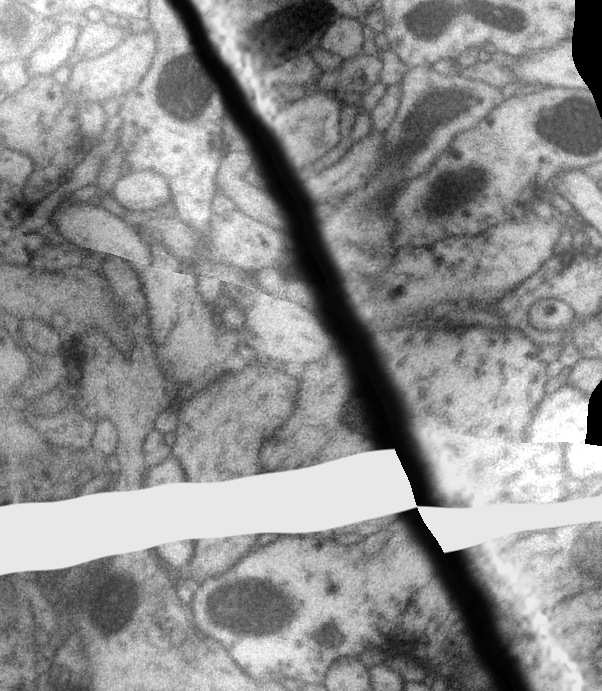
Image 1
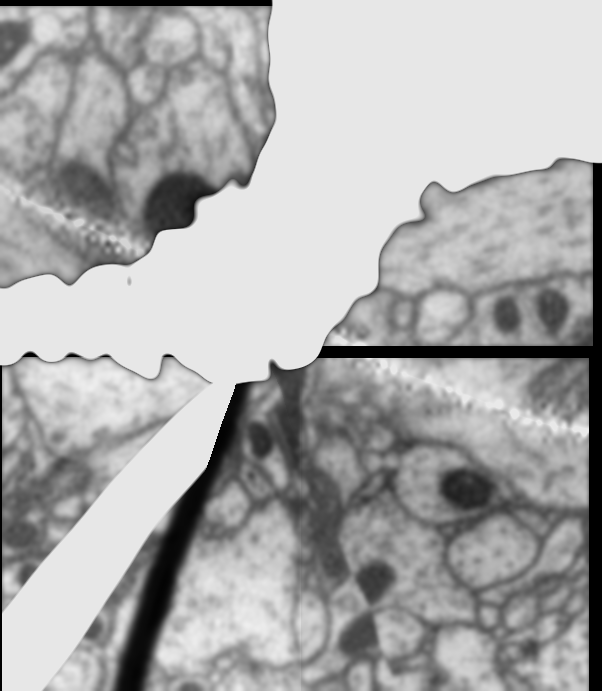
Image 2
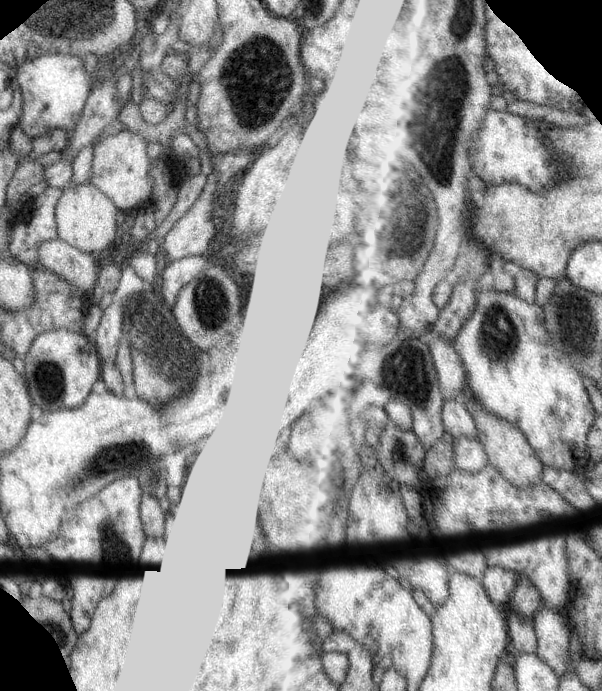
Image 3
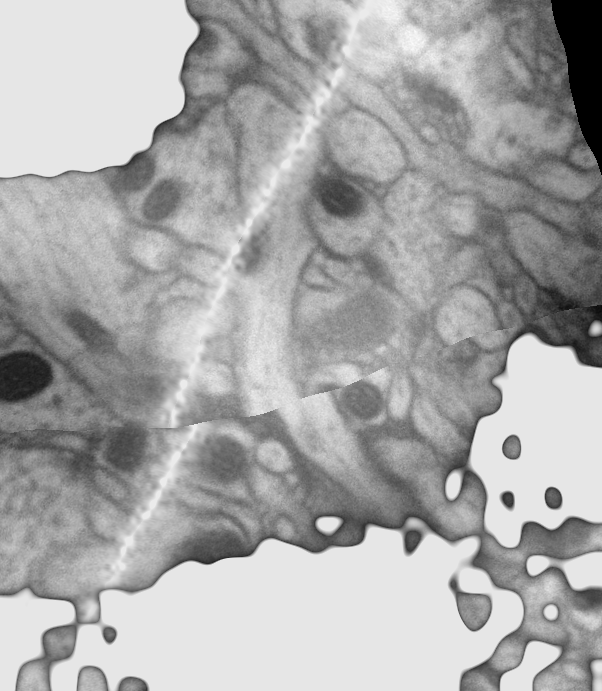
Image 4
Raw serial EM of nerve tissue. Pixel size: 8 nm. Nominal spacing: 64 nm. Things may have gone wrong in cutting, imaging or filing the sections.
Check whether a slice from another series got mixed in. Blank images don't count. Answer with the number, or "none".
1

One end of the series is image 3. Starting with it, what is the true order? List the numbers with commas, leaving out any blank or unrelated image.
3, 4, 2

